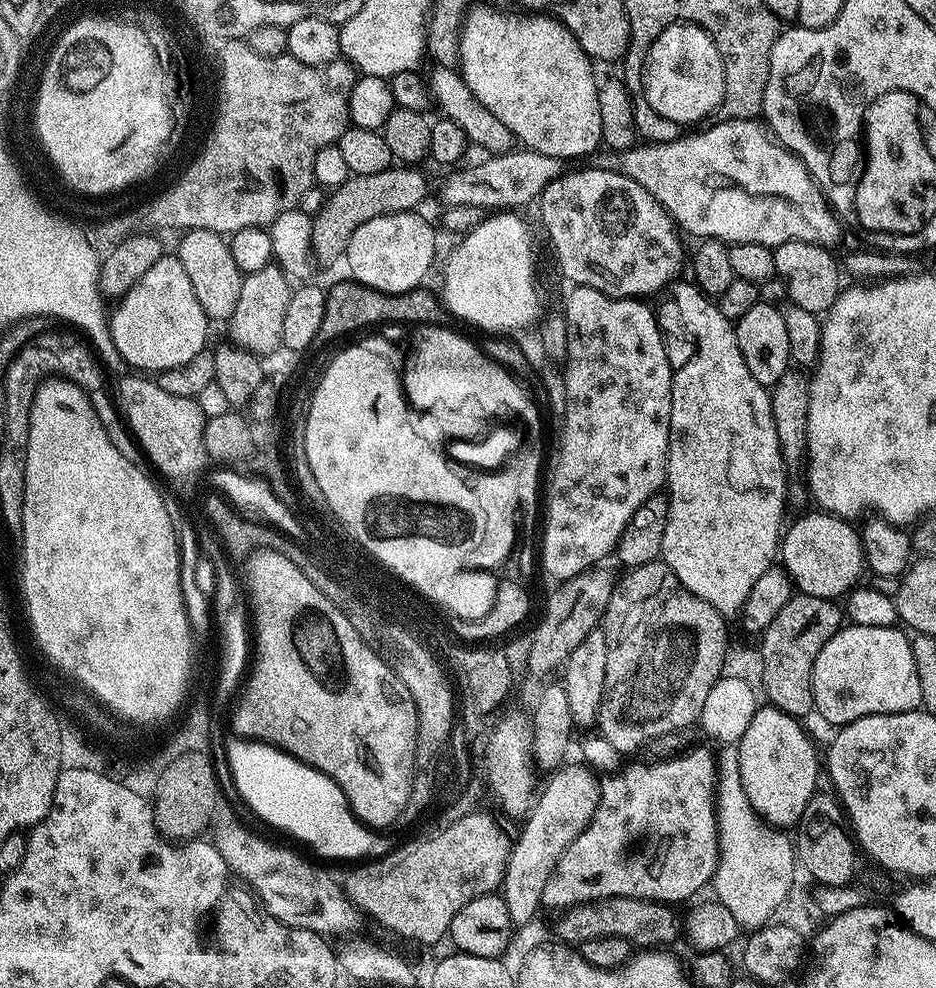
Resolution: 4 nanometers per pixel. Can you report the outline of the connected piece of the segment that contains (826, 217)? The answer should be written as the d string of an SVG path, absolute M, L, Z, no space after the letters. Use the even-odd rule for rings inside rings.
M721 119L720 124L716 124L713 128L708 128L705 132L696 132L693 136L682 134L679 139L672 140L666 144L650 144L645 143L641 146L633 146L627 152L619 153L618 164L619 171L628 176L634 182L638 182L645 188L655 200L657 200L663 208L666 209L669 216L672 217L677 229L681 233L696 236L695 238L703 238L705 240L723 240L725 244L731 246L733 244L745 244L746 242L754 242L761 244L770 249L777 248L782 242L790 242L791 240L801 240L802 242L810 242L811 244L823 244L825 246L833 246L840 240L841 221L835 212L828 207L821 191L816 187L816 181L804 169L804 165L800 163L797 157L793 156L783 144L777 142L770 135L769 129L765 127L759 119L755 120L726 120Z

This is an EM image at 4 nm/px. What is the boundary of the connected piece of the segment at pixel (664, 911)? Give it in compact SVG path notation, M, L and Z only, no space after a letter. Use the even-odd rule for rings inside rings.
M611 896L605 900L594 900L591 904L578 904L563 913L560 920L559 939L569 946L579 946L590 942L590 938L622 938L640 950L664 950L682 936L682 922L673 905L658 900L641 900L638 896Z

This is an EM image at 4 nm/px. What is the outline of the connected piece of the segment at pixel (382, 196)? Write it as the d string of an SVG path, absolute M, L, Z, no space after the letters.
M393 166L382 170L382 174L349 175L347 182L327 197L313 219L312 243L315 255L326 260L336 260L339 256L341 259L348 251L354 230L358 230L362 222L370 222L370 218L379 216L417 211L421 207L419 204L428 196L428 180L420 170L416 166Z

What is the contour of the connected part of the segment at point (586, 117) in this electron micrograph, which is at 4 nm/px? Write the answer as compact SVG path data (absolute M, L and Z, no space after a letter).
M473 7L467 14L464 22L463 32L461 34L460 44L460 72L470 90L474 92L474 96L482 105L494 114L510 130L515 139L523 145L529 152L537 152L538 154L546 154L553 156L565 162L576 160L579 156L588 156L597 147L602 144L602 110L598 110L598 90L600 84L596 76L592 73L594 61L591 56L586 54L586 50L582 50L582 46L578 42L578 38L574 38L574 34L570 34L570 30L566 25L560 23L543 14L519 14L520 16L507 16L504 12L495 12L492 8Z

